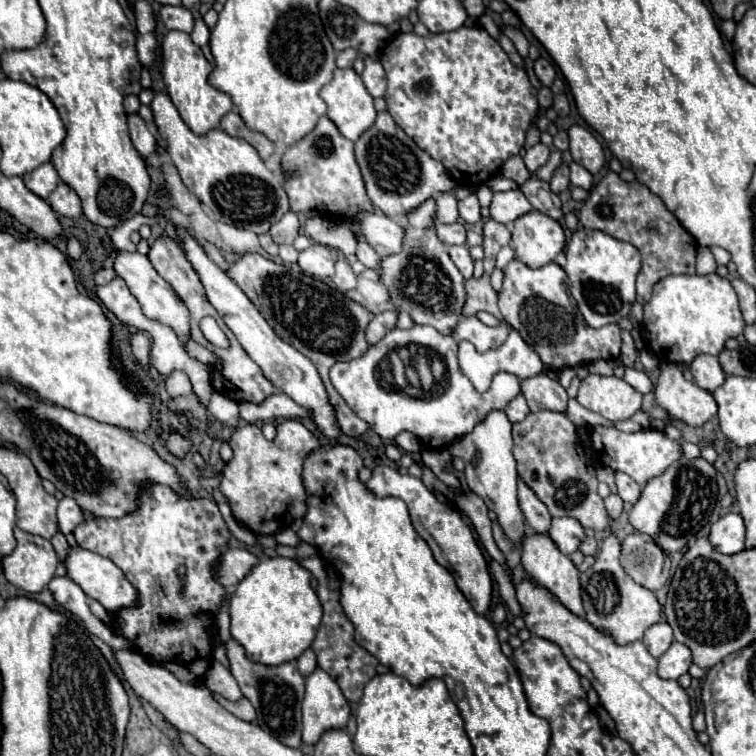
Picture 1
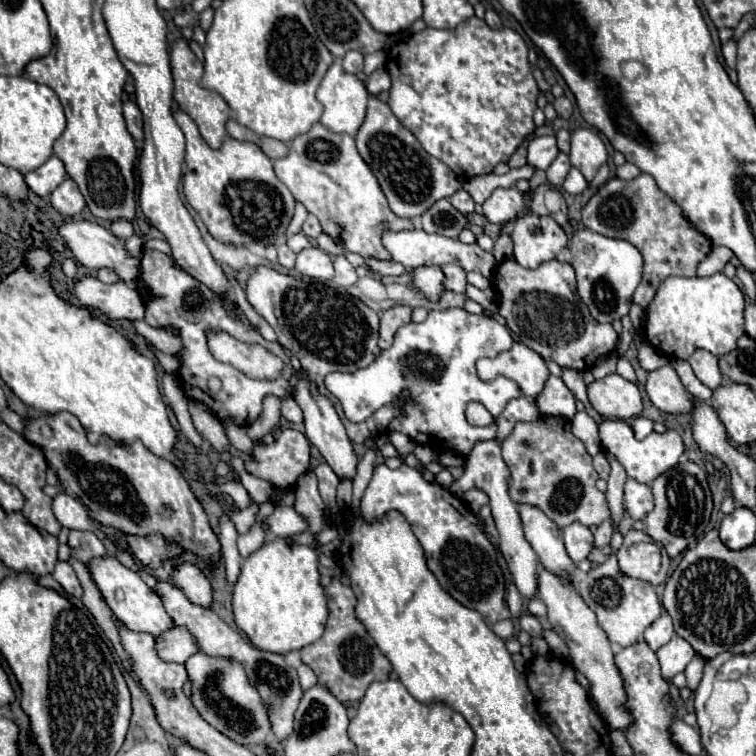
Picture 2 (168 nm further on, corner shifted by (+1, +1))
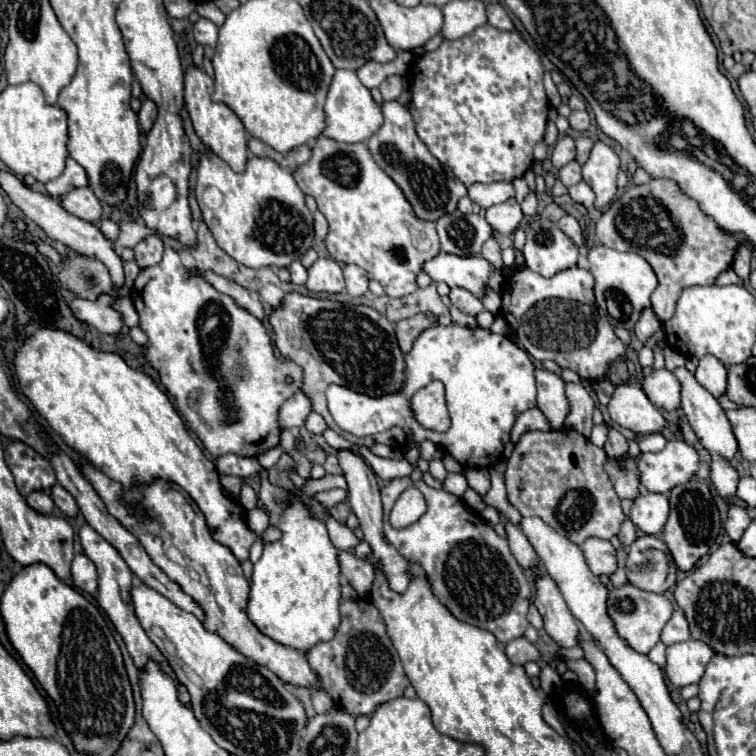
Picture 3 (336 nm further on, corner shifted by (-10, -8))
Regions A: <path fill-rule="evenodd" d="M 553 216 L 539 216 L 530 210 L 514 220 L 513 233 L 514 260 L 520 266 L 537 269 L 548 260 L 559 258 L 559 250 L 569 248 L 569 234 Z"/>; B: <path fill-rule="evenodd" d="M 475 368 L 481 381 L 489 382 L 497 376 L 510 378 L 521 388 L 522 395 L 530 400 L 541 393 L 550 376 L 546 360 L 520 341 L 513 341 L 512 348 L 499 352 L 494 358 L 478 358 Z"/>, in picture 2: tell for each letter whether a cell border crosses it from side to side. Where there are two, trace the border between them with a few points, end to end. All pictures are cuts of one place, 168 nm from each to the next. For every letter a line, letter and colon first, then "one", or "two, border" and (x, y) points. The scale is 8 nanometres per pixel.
A: one
B: one

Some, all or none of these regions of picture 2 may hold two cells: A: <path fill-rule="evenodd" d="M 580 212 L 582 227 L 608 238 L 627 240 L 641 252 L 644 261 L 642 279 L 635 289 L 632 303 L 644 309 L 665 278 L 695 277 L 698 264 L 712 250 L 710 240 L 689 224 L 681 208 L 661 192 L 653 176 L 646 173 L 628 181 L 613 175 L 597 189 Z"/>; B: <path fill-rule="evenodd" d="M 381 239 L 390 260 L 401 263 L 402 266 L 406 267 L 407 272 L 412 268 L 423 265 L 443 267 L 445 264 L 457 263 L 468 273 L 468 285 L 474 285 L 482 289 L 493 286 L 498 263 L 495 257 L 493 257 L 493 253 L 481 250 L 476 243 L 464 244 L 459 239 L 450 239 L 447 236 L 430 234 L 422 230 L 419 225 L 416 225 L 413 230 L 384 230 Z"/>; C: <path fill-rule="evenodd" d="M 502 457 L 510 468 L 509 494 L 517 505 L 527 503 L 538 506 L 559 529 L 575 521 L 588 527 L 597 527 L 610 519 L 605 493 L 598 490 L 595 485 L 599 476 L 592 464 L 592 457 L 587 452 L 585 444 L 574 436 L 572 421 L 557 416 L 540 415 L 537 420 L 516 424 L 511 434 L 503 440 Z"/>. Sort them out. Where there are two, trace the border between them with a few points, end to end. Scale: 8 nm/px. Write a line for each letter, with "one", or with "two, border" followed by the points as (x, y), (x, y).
A: one
B: two, border (467, 272), (472, 270), (478, 271), (492, 281)
C: one

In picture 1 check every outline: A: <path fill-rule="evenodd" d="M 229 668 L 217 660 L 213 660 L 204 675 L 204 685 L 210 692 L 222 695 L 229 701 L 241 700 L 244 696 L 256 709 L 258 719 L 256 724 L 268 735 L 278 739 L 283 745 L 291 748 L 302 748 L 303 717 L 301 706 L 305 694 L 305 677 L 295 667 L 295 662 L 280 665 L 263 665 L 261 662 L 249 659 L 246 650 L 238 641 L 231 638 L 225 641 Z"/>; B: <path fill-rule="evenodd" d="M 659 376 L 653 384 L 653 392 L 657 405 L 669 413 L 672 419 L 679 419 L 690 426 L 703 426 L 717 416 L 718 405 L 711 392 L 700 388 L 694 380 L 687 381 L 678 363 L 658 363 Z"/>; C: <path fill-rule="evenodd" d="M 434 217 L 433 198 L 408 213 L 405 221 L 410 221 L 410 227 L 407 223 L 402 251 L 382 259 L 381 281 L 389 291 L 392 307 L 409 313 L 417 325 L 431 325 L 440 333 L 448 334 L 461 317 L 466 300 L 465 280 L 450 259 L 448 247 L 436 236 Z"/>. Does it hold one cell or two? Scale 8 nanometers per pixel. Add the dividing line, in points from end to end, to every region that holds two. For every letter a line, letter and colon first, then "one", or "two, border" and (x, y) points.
A: two, border (229, 668), (229, 672), (237, 682), (243, 695)
B: one
C: one

